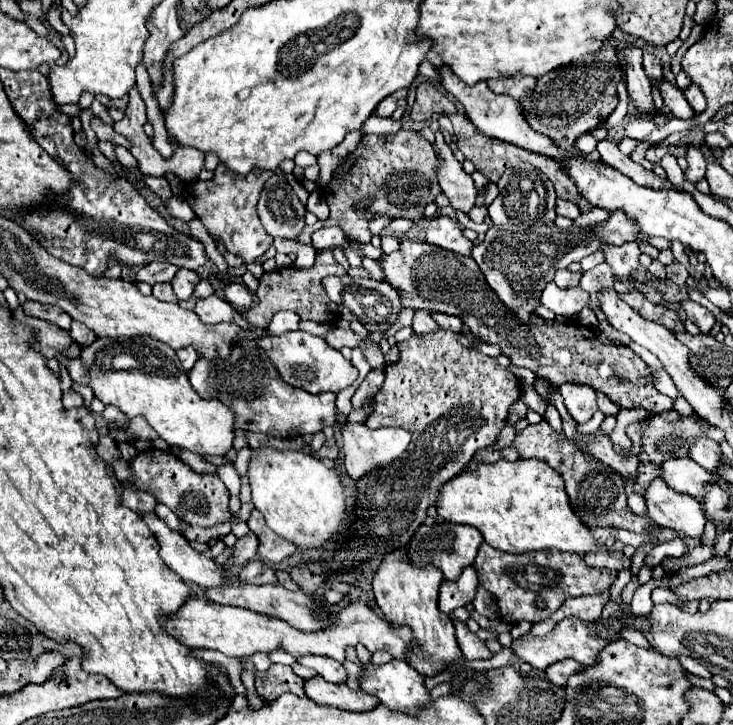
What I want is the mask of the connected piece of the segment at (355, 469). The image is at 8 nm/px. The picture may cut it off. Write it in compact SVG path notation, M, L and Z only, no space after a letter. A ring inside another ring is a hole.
M342 424L342 452L344 452L344 466L348 476L352 476L354 480L358 480L358 476L364 476L366 472L380 468L380 466L388 466L392 460L396 460L406 446L410 444L410 432L404 428L378 428L378 430L370 430L366 424Z

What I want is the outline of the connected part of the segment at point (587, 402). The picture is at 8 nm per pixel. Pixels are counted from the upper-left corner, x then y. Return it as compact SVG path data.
M564 384L564 386L560 386L560 394L564 398L564 404L566 404L570 416L578 424L588 422L592 418L592 414L598 410L596 408L596 390L592 386Z

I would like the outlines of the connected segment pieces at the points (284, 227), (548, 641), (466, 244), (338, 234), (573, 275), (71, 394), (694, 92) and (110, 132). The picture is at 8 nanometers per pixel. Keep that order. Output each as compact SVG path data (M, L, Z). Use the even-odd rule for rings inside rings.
M272 176L260 194L258 216L272 238L294 240L304 228L306 208L282 176Z
M628 612L628 620L626 620L626 622L610 616L610 618L606 618L606 620L600 620L600 618L598 618L598 620L594 620L592 624L586 624L586 622L582 622L580 618L570 616L570 618L564 618L562 622L558 622L556 628L554 628L550 634L546 634L546 636L534 636L534 634L528 632L528 634L512 640L510 650L512 650L512 654L514 654L518 660L528 662L530 666L534 666L534 668L538 668L538 670L544 670L544 668L548 668L548 664L554 664L556 660L566 660L566 658L572 658L572 660L588 666L588 664L596 664L596 656L598 656L600 650L608 644L606 636L612 636L614 632L624 630L628 624L634 626L636 630L644 630L644 622L646 622L644 616L634 616L632 612Z
M440 214L438 218L430 220L428 224L430 226L426 228L426 242L440 246L444 250L452 250L452 252L462 254L462 256L470 256L474 244L464 238L456 220Z
M330 226L330 228L320 228L312 234L312 246L316 250L332 250L332 248L340 248L344 246L346 238L344 238L344 232L342 228L336 228L336 226Z
M558 270L556 272L556 284L560 288L568 288L568 286L578 286L582 272L570 272L570 270Z
M68 390L68 392L62 394L62 404L64 404L66 410L68 408L80 408L82 406L82 396L76 394L74 390Z
M690 84L690 86L688 86L688 90L684 92L684 98L688 100L688 104L692 106L694 112L704 112L704 110L706 110L704 94L700 92L700 88L696 88L696 84Z
M94 118L94 120L92 120L92 128L94 128L98 140L108 140L108 142L112 142L112 144L118 144L118 146L124 146L124 148L132 148L132 144L128 142L126 136L116 134L114 128L112 128L112 126L106 126L100 118Z

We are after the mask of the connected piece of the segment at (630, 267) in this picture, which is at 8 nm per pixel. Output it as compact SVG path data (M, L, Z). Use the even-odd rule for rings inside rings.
M628 242L622 246L612 246L612 244L602 244L602 252L606 256L606 264L612 268L615 276L630 276L640 264L640 248L636 242Z

